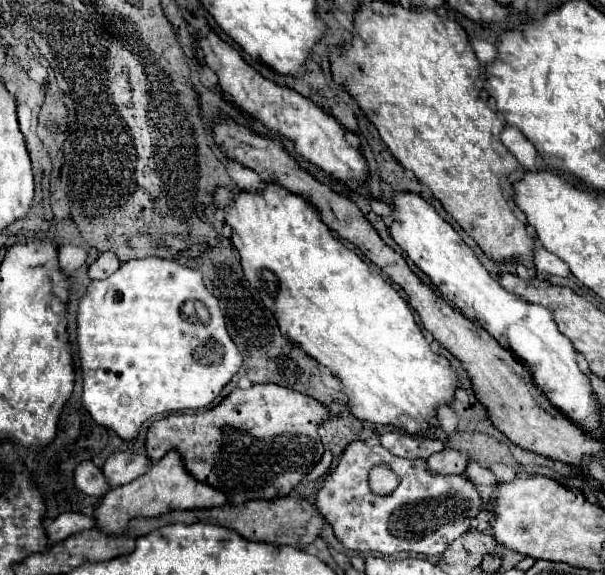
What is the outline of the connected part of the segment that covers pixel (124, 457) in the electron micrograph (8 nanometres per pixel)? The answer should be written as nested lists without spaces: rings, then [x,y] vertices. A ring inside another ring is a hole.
[[[111,453],[103,465],[103,475],[111,487],[125,485],[143,475],[149,467],[149,459],[139,453]]]

